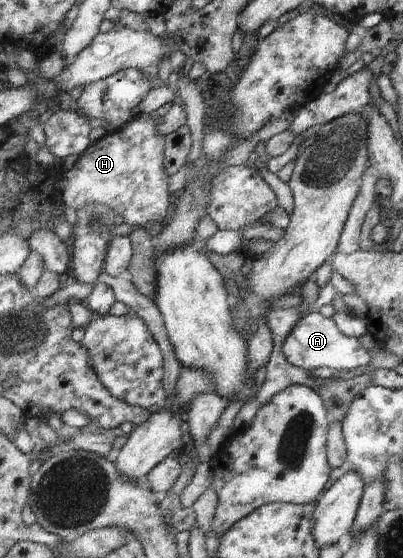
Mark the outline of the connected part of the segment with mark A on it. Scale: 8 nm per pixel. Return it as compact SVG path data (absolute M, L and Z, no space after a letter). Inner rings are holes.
M309 311L297 323L297 326L288 334L283 345L283 352L287 360L296 367L306 371L325 366L333 372L337 370L354 370L359 366L367 366L371 362L369 352L363 349L358 337L348 337L337 326L332 317L325 317L319 311Z

